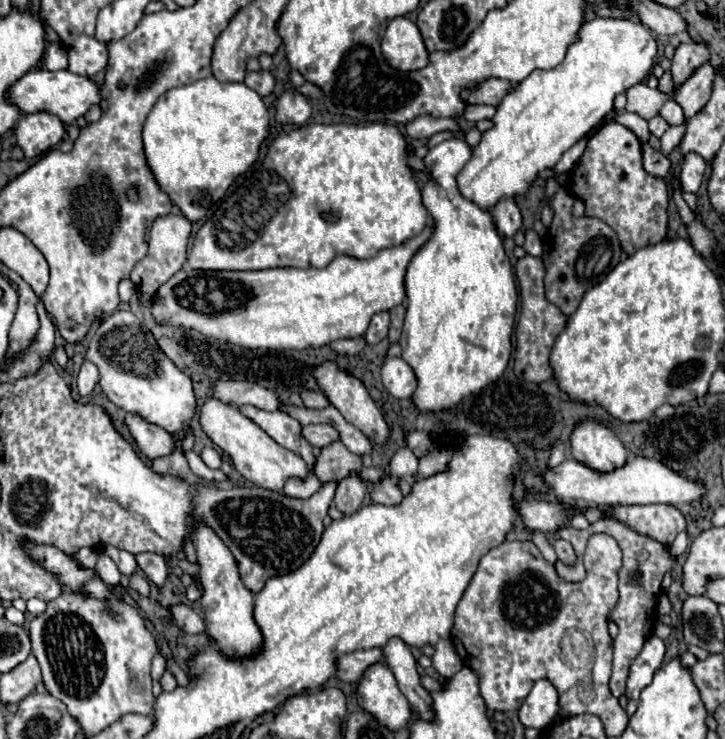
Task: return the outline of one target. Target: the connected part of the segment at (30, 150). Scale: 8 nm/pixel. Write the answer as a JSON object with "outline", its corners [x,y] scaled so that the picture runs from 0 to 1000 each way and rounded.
{"outline":[[[65,152],[29,157],[21,173],[21,187],[34,206],[34,214],[54,214],[57,208],[79,198],[87,189],[87,181],[87,165],[76,154]]]}

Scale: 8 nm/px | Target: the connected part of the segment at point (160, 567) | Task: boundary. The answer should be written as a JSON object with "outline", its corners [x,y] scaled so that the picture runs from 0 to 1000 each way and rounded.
{"outline":[[[194,747],[186,755],[189,755],[192,769],[203,777],[203,782],[222,798],[230,785],[230,777],[233,777],[233,769],[230,769],[225,752],[211,750],[211,747]]]}

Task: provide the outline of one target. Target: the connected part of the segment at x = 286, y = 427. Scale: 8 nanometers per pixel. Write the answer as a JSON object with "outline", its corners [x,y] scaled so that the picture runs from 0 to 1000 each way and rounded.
{"outline":[[[346,547],[330,549],[330,558],[338,560],[343,568],[349,568],[357,579],[363,579],[390,606],[412,614],[421,625],[432,622],[429,604],[415,590],[415,574],[407,566],[401,566],[399,560],[393,560],[393,558],[368,558],[368,555],[352,552]]]}

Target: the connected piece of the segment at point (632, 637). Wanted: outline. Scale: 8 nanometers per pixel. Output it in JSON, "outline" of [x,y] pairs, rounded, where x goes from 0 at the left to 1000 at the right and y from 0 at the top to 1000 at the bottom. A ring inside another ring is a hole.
{"outline":[[[834,701],[834,704],[826,704],[821,709],[815,709],[810,717],[793,717],[788,712],[777,712],[771,714],[771,720],[763,723],[763,728],[779,728],[790,736],[793,742],[793,750],[796,750],[796,766],[785,769],[779,766],[777,760],[768,760],[766,769],[768,769],[768,777],[774,785],[782,785],[782,788],[799,788],[801,785],[801,747],[807,744],[807,736],[812,731],[815,723],[821,720],[837,720],[834,714],[848,714],[848,728],[859,744],[859,769],[854,774],[854,815],[851,820],[840,828],[840,839],[846,839],[851,847],[854,847],[854,858],[846,869],[846,877],[848,877],[848,890],[846,890],[846,915],[843,915],[843,936],[846,942],[857,942],[862,936],[862,920],[868,915],[868,901],[870,896],[876,893],[876,888],[884,882],[890,866],[898,861],[898,853],[901,853],[901,842],[903,842],[903,817],[906,817],[906,809],[912,804],[912,782],[914,777],[928,769],[928,758],[920,747],[920,742],[914,736],[909,736],[906,731],[898,731],[895,725],[887,725],[881,720],[876,720],[873,714],[868,714],[865,709],[848,704],[848,701]],[[884,744],[895,744],[895,758],[881,763],[879,760],[879,747]]]}

